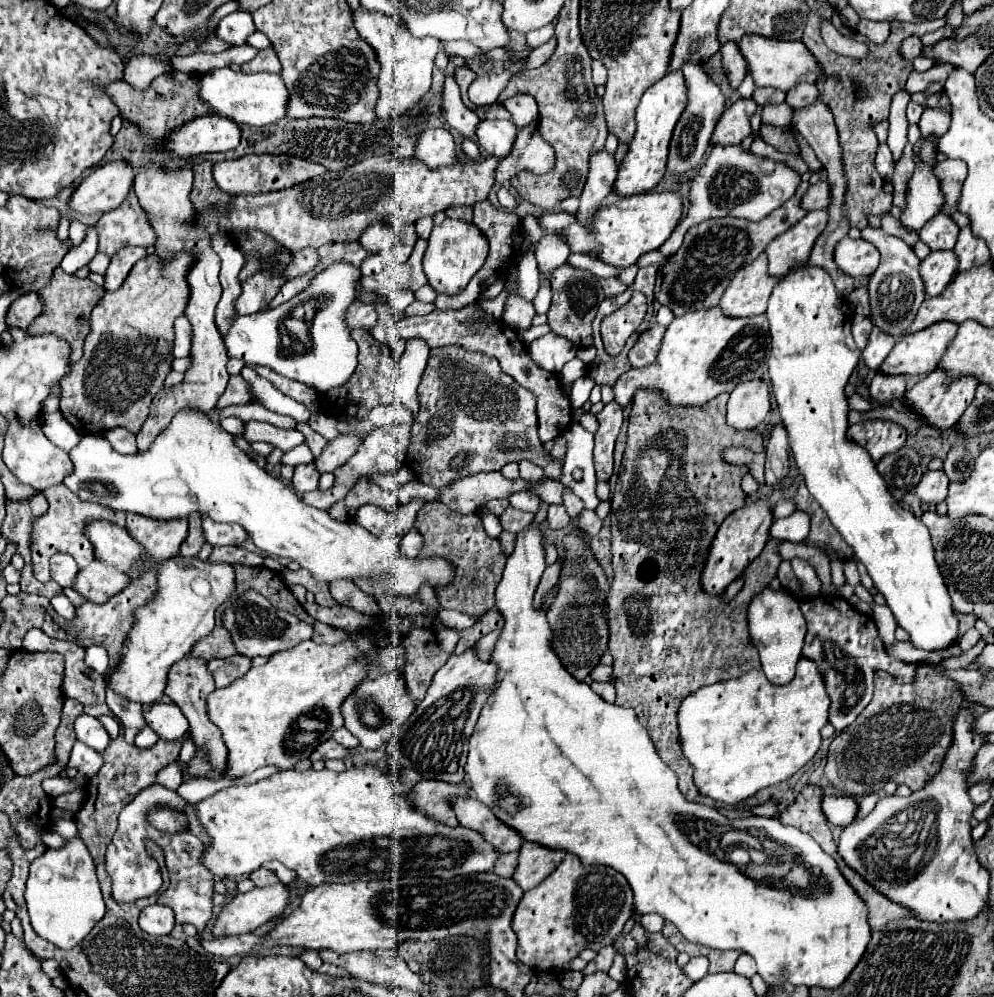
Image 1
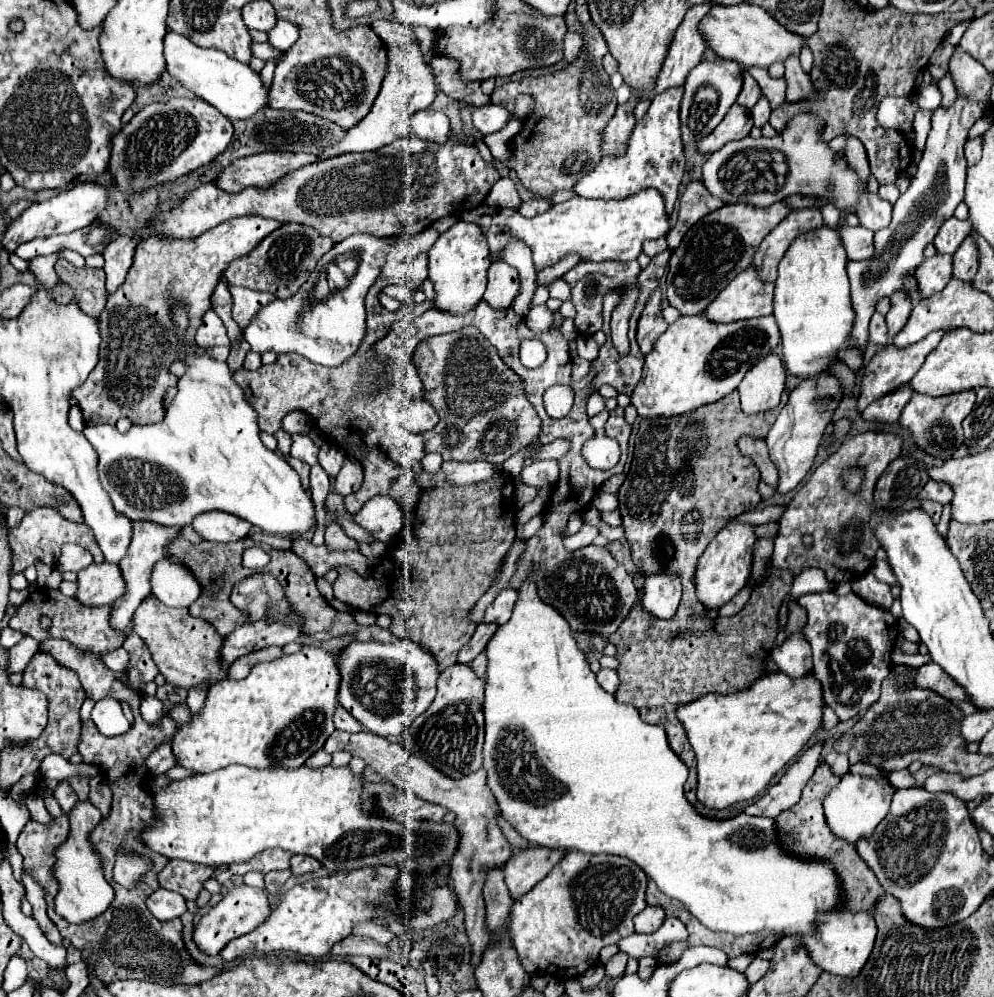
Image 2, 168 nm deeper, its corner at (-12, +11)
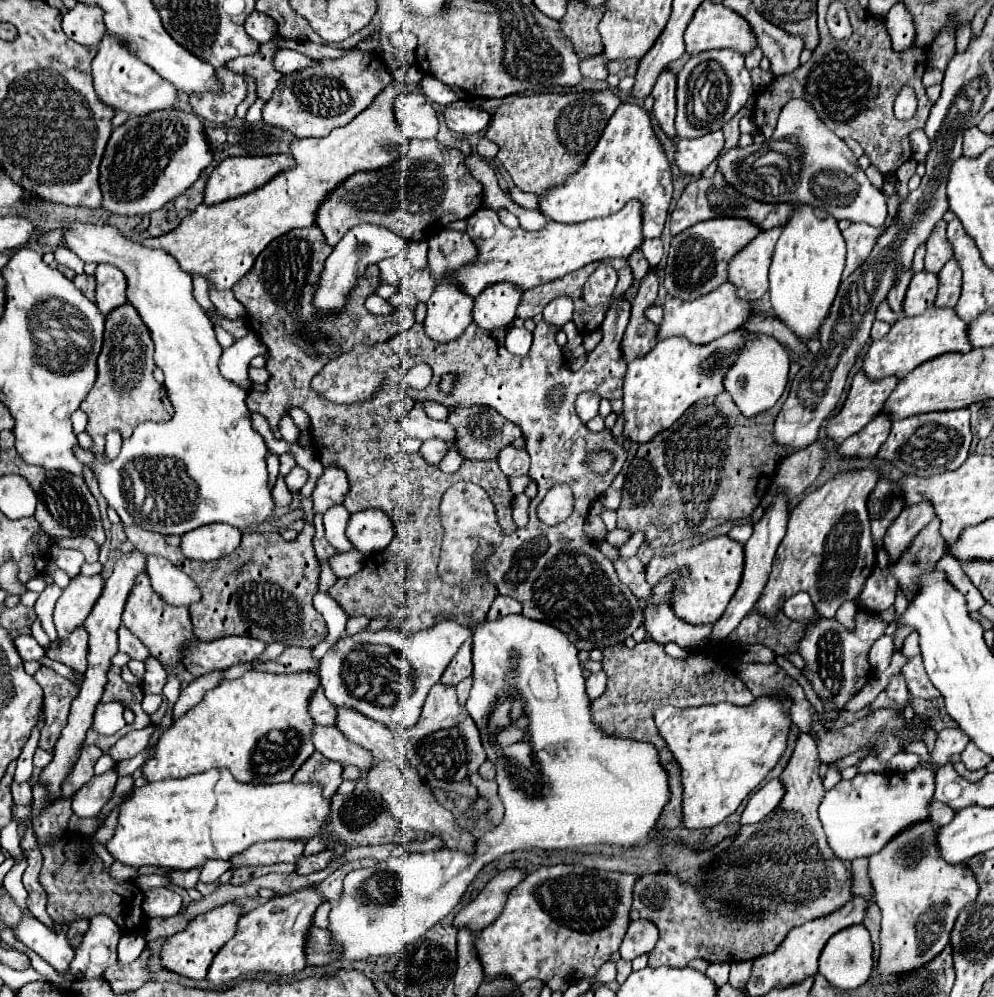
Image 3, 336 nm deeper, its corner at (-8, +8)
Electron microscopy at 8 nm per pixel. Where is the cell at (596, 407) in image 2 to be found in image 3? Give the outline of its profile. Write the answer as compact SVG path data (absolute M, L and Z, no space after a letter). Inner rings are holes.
M583 392L577 402L575 402L575 408L577 408L577 414L579 418L587 424L591 418L597 416L597 410L599 410L599 396L593 394L593 392Z

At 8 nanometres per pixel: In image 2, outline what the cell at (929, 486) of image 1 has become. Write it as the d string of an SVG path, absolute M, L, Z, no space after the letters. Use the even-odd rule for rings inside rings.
M929 479L917 497L919 499L931 499L931 501L945 505L953 499L953 487L949 487L949 483L937 483L937 481Z

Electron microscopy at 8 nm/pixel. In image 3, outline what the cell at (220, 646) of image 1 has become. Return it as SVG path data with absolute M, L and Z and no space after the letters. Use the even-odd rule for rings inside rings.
M305 524L301 534L293 542L285 542L279 534L259 534L259 532L247 532L243 534L243 540L237 550L227 554L221 560L213 562L197 562L189 560L183 556L181 548L173 548L165 542L163 534L143 530L139 526L123 526L127 540L141 552L145 554L159 554L173 562L177 568L181 568L189 578L193 578L201 590L201 600L189 606L191 622L193 622L193 634L203 640L211 642L217 638L225 636L251 636L251 638L261 638L265 644L281 642L285 646L305 646L305 648L315 648L319 642L325 640L327 636L327 626L323 616L315 610L313 606L313 596L317 594L319 586L319 562L315 558L313 550L313 536L315 528L311 524ZM239 598L245 600L245 608L241 610Z

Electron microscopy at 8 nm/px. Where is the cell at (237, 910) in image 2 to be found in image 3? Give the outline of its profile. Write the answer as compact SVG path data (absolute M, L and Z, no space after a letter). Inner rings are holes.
M223 904L219 908L213 908L205 914L195 916L187 924L185 930L181 930L165 940L165 944L161 948L161 966L169 972L179 974L179 976L203 980L207 974L207 968L209 968L211 960L215 958L215 954L219 952L219 948L225 946L225 942L235 936L239 918L241 918L241 910L235 904Z

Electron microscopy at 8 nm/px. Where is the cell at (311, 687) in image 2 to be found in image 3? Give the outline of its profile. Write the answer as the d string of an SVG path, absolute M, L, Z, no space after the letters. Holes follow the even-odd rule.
M247 672L237 680L225 680L217 688L209 690L205 698L179 716L167 732L161 734L155 754L141 766L143 778L147 782L157 782L165 778L187 778L193 774L207 772L211 768L227 768L237 782L245 784L279 784L289 782L301 764L313 754L311 728L313 718L307 712L309 698L319 686L315 674L267 674L267 672Z

